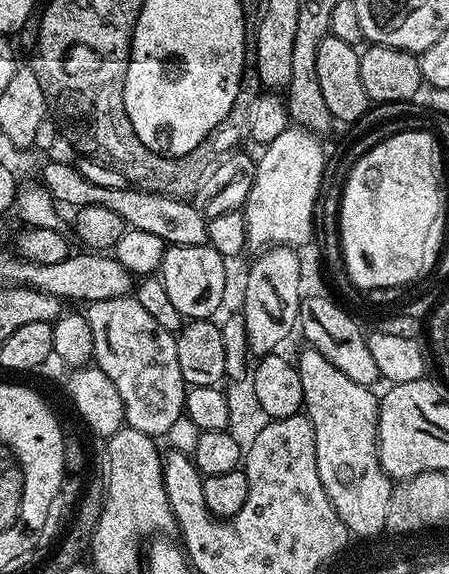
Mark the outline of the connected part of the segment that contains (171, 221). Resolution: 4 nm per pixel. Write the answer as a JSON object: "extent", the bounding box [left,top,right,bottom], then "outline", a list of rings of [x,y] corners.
{"extent":[41,162,208,245],"outline":[[[52,162],[45,166],[41,183],[49,190],[57,203],[66,203],[70,208],[100,205],[106,210],[114,211],[122,218],[127,227],[144,230],[155,234],[167,245],[202,245],[208,241],[208,223],[203,211],[188,200],[178,200],[166,195],[144,192],[133,187],[96,186],[84,178],[77,167],[62,162]]]}

